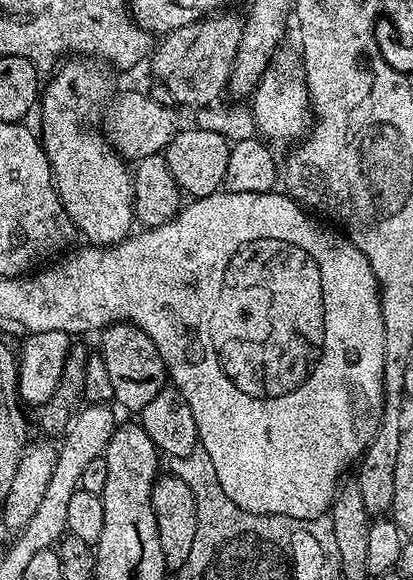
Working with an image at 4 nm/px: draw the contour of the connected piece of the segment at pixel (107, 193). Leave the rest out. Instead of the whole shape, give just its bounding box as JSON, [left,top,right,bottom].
[39,56,135,246]

